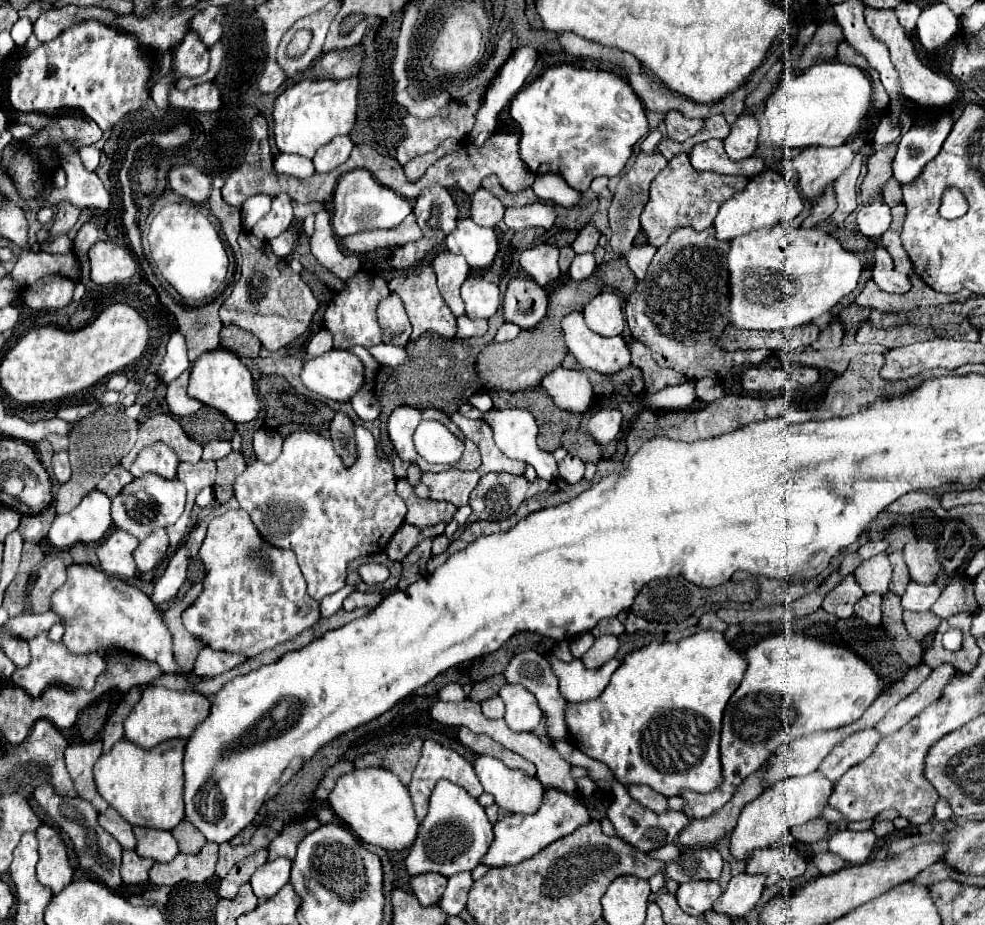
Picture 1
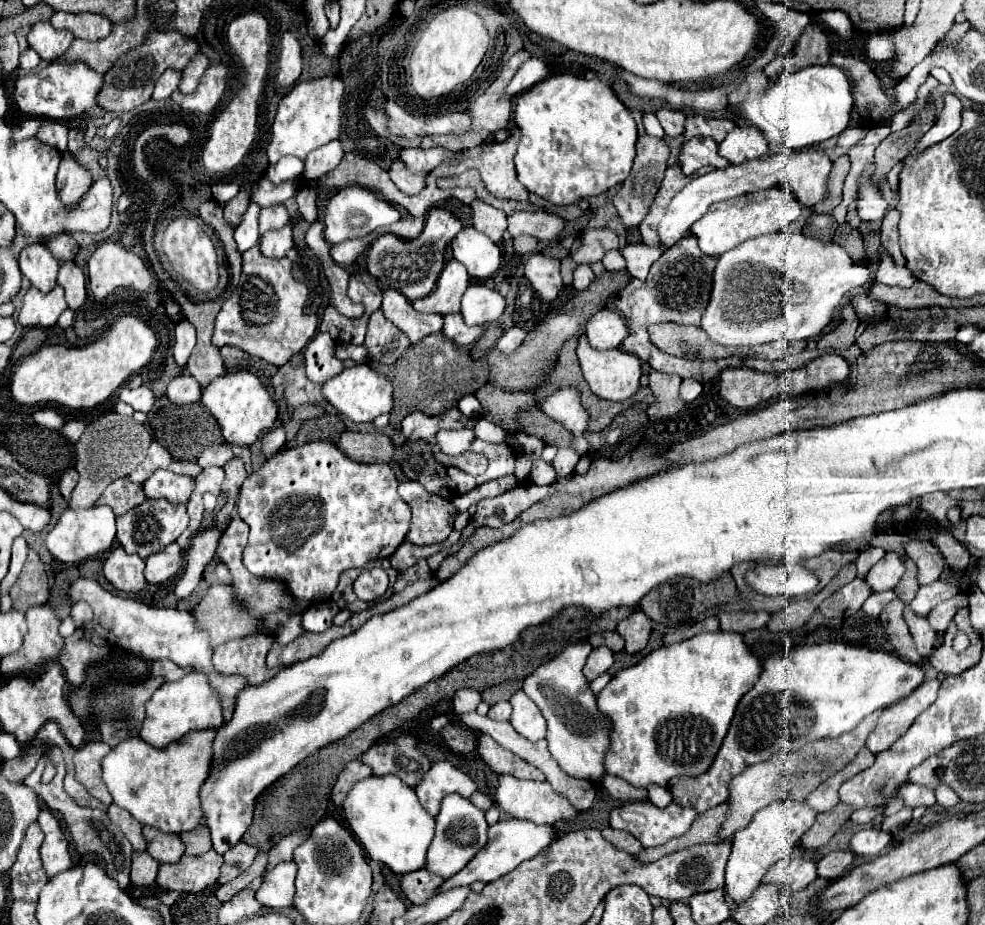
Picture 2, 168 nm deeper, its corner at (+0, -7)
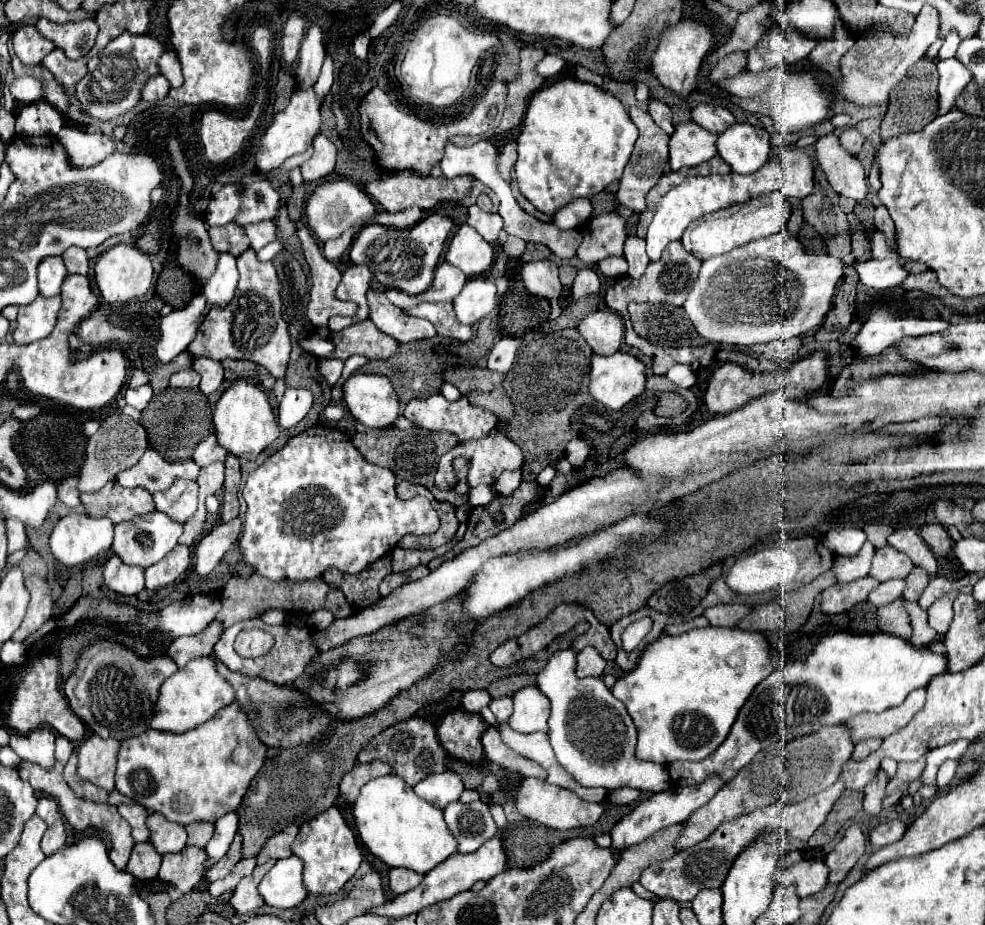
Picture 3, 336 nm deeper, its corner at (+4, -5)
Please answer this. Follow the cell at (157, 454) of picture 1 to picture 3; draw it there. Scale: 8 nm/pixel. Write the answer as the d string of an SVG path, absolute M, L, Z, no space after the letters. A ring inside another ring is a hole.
M175 480L169 490L153 494L153 500L159 512L179 524L185 524L197 510L197 482Z

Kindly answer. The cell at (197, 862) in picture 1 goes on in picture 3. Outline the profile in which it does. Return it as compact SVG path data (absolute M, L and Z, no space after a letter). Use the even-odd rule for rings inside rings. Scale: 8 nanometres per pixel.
M187 846L177 854L163 856L159 878L171 882L181 892L191 892L193 886L205 876L205 866L203 866L205 860L207 860L205 850Z

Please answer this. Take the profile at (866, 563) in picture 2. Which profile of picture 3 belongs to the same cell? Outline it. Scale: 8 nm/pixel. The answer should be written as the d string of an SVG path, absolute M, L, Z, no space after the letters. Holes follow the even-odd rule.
M865 542L863 548L859 550L859 554L855 554L855 556L849 556L849 558L835 556L833 564L831 564L831 572L835 574L835 580L839 584L845 584L845 582L853 582L857 578L867 576L869 568L871 568L873 554L875 554L873 544Z

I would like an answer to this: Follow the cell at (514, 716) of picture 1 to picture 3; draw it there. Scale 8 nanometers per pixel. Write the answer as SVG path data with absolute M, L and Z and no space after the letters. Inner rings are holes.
M537 686L521 688L513 694L515 712L509 718L509 726L515 732L547 732L547 718L551 702Z

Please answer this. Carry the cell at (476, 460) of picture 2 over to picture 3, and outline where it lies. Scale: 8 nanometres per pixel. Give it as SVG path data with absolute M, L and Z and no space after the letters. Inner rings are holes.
M433 394L429 398L415 398L415 400L411 400L405 406L403 416L409 418L409 420L413 420L413 422L417 422L421 428L427 428L427 430L453 432L453 434L459 436L461 442L487 436L497 426L497 422L499 422L499 418L495 418L495 414L489 414L487 410L483 410L479 406L471 406L465 396L461 396L455 402L447 402L441 394Z

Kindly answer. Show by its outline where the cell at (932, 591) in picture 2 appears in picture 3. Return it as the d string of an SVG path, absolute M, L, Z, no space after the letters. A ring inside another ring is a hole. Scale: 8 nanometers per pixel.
M935 576L935 578L931 578L931 582L929 582L929 586L925 588L925 592L921 594L921 598L919 598L919 606L927 610L937 598L941 598L941 596L947 594L947 592L959 590L961 586L965 586L965 582L961 582L961 580L955 580L955 582L953 582L953 580Z

